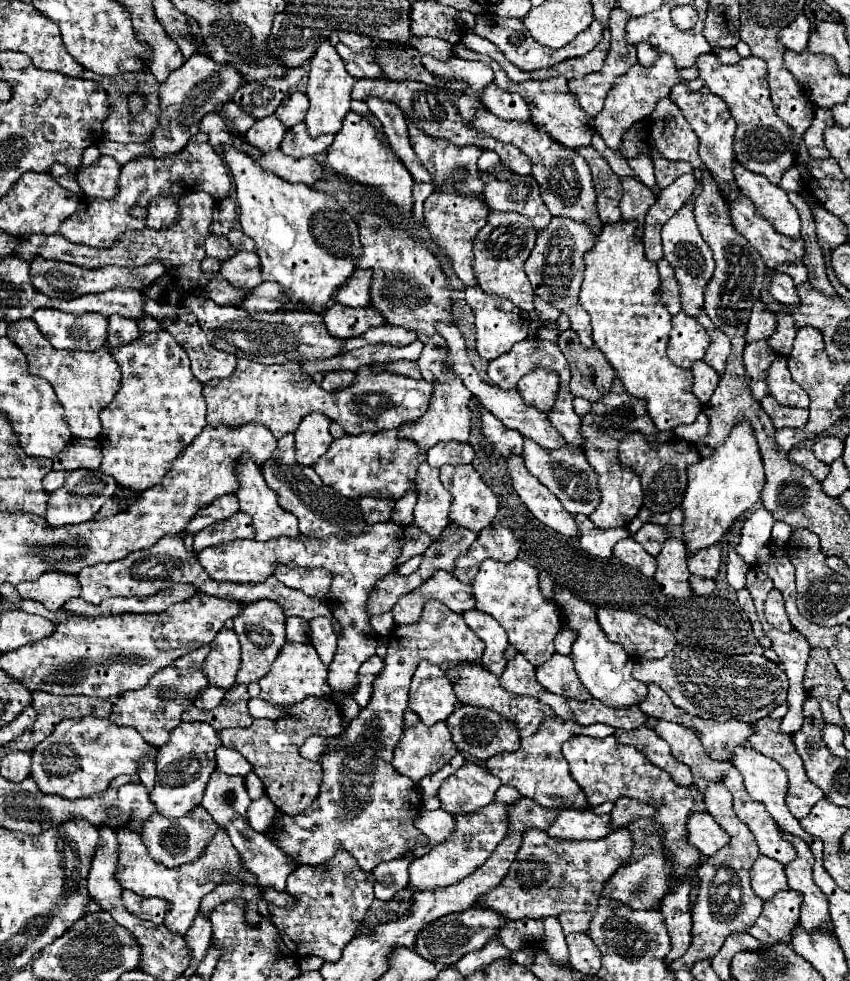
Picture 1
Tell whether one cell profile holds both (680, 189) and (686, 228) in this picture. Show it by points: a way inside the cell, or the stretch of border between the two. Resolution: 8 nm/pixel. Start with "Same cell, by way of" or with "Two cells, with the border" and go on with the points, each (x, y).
Two cells, with the border (663, 258), (662, 227), (692, 197)

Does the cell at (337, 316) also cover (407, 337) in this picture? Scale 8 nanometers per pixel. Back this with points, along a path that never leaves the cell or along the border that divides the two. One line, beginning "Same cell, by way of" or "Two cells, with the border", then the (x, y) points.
Two cells, with the border (343, 340), (363, 335), (372, 327), (387, 324)

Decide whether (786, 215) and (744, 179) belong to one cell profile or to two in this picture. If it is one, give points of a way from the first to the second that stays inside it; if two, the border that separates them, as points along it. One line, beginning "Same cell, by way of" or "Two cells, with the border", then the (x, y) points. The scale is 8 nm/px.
Same cell, by way of (764, 197)

